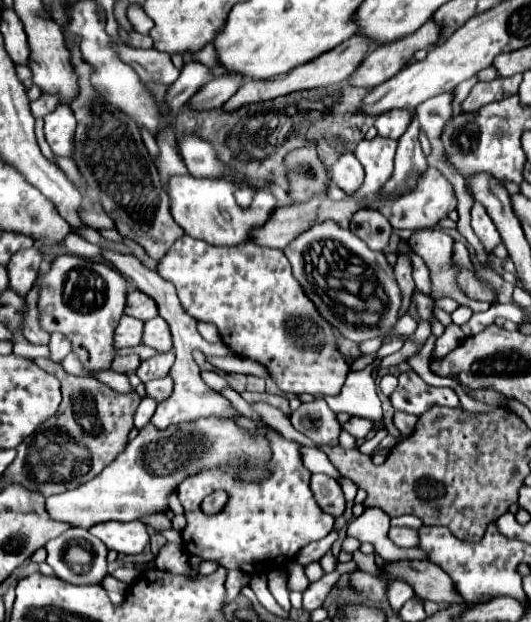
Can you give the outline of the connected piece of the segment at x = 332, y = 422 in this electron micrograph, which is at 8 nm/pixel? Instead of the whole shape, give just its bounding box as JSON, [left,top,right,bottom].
[292,399,340,445]

